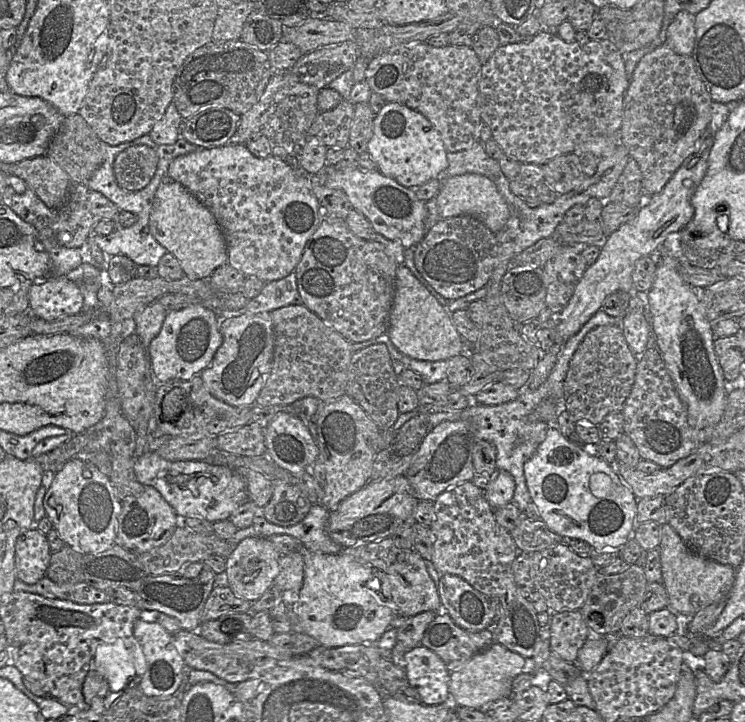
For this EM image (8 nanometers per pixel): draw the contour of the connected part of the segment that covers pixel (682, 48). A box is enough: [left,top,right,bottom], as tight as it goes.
[666,10,695,56]

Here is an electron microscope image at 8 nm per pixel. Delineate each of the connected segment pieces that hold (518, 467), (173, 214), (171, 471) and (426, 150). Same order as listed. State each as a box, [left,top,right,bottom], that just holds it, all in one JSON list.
[[427,308,621,514],[149,180,227,280],[134,451,248,523],[367,102,448,189]]

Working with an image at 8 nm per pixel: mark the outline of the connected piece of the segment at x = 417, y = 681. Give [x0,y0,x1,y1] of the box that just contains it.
[405,645,450,705]

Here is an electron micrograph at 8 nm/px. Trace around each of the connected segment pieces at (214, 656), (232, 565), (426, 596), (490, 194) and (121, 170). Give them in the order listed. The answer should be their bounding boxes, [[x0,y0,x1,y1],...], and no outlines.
[[173,628,296,684],[226,537,280,602],[368,549,443,617],[436,173,510,233],[113,145,158,191]]

